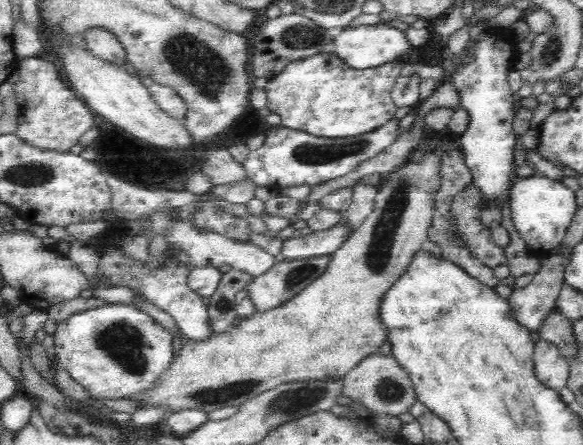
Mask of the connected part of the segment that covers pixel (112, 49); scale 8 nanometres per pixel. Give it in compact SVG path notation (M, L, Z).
M94 27L86 29L83 35L85 49L95 57L124 67L127 61L126 51L113 33L105 28Z

